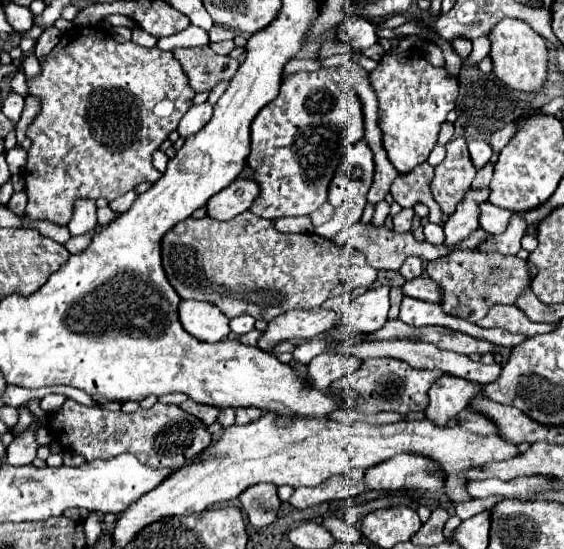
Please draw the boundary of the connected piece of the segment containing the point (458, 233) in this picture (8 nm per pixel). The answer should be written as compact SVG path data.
M489 188L467 190L467 196L459 202L459 208L445 222L445 244L457 244L479 228L479 204L487 202Z

